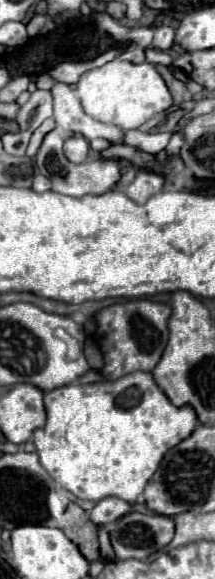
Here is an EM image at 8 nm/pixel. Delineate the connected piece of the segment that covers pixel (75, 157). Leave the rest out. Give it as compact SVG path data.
M69 137L65 141L65 157L73 163L83 163L87 161L89 155L89 143L83 137Z

